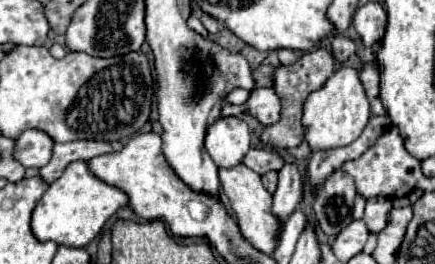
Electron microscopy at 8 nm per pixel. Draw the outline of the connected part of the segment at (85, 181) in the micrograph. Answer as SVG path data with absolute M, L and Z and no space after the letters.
M74 161L66 167L64 175L60 179L56 179L54 183L50 183L48 191L42 195L40 203L36 205L34 213L32 213L32 233L36 235L38 241L54 241L58 245L66 245L66 247L86 247L104 227L104 223L122 207L128 205L128 195L114 187L104 183L102 179L98 179L90 167L88 161Z

